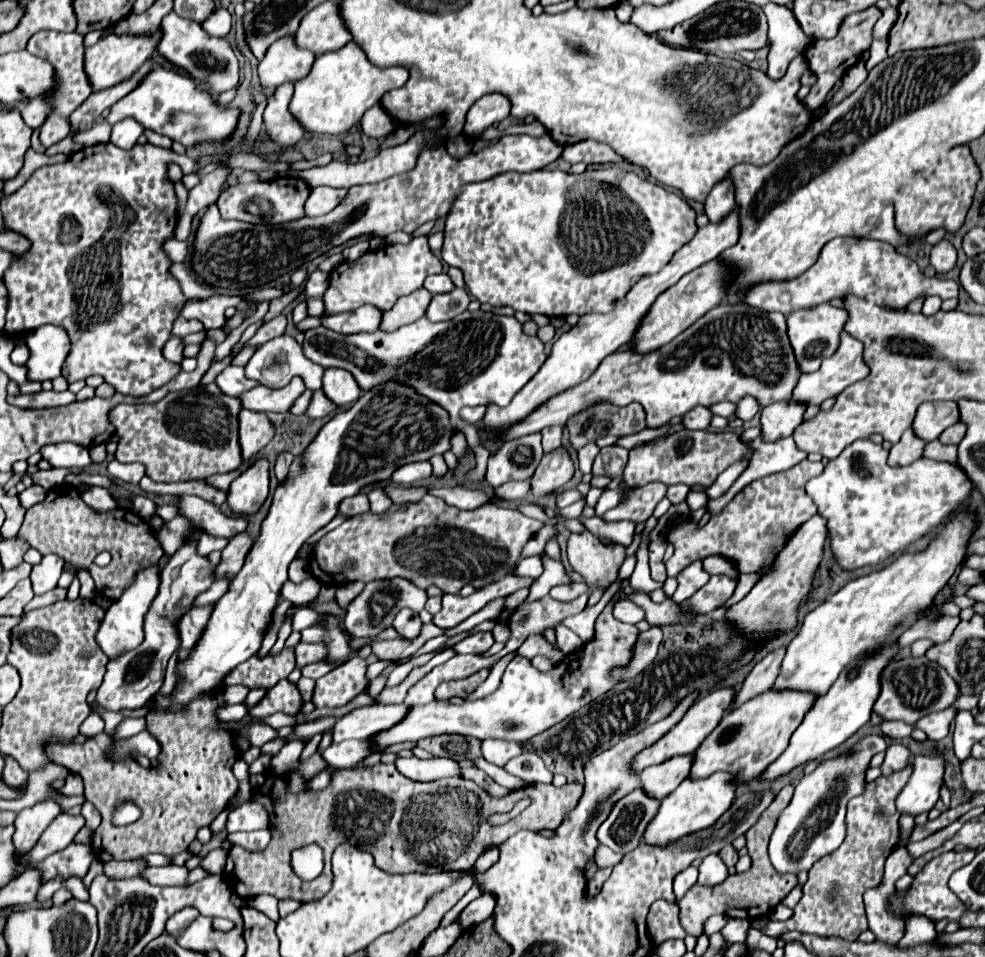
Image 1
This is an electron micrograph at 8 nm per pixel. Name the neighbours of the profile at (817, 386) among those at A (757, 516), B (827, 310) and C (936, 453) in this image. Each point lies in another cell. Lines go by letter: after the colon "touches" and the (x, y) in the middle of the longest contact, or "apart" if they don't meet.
A: apart
B: touches (827, 358)
C: apart

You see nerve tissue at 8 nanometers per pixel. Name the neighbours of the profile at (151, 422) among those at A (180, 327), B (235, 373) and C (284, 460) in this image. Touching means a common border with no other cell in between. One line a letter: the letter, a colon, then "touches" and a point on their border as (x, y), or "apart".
A: apart
B: touches (221, 391)
C: apart

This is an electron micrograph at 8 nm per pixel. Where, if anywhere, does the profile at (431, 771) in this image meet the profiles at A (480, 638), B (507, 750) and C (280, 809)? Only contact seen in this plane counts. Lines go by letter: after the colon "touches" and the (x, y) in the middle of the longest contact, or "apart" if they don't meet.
A: apart
B: apart
C: touches (422, 781)

